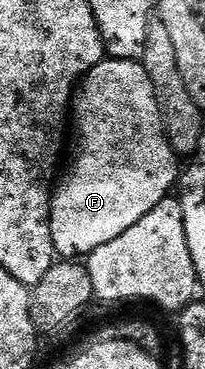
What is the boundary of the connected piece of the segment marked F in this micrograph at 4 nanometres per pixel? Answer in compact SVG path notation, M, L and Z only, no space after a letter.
M107 57L104 58L102 63L98 63L91 72L83 76L81 86L74 96L73 123L74 119L75 164L72 165L71 171L65 172L64 175L62 172L51 197L51 232L53 233L55 254L67 261L75 261L80 257L92 255L94 251L101 249L101 245L109 245L109 241L121 237L121 233L125 233L125 229L133 229L133 225L137 225L137 221L141 221L141 217L145 217L145 213L149 213L149 209L157 209L157 205L161 205L161 201L168 198L176 190L181 179L181 163L175 151L169 145L167 135L163 132L163 118L159 112L157 97L153 93L153 85L150 83L149 75L143 68L142 62L134 59L112 59Z

